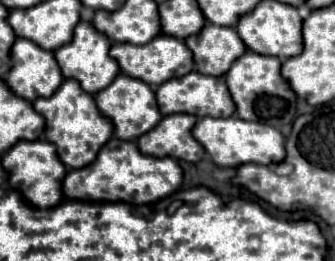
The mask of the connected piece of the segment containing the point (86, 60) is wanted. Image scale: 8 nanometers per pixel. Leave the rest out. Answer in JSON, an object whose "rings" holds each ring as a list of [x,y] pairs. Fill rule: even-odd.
{"rings":[[[79,22],[75,26],[71,42],[55,50],[55,60],[63,72],[63,78],[77,80],[87,94],[97,94],[99,90],[109,86],[109,82],[113,82],[113,78],[119,74],[119,64],[109,56],[109,48],[111,40],[105,34],[97,32],[91,22]]]}

